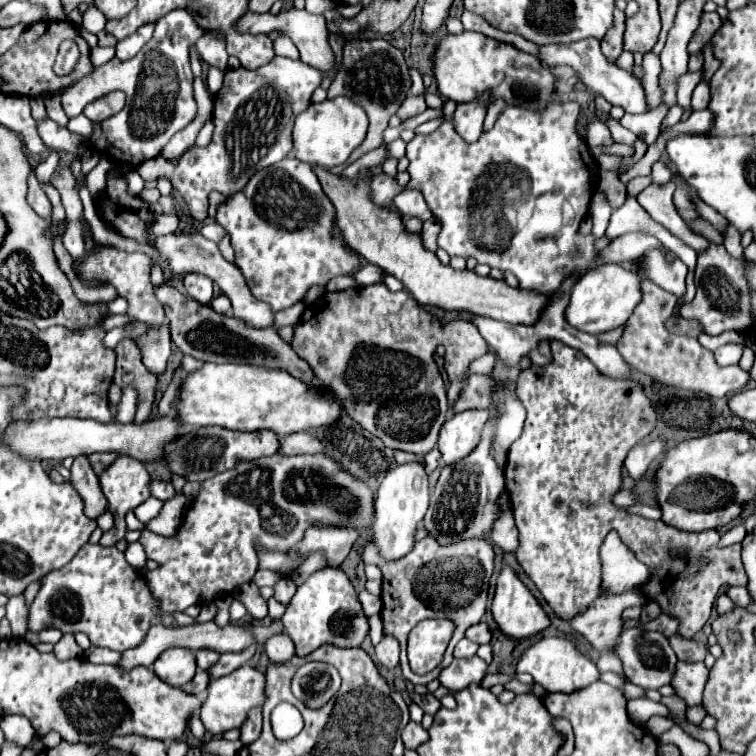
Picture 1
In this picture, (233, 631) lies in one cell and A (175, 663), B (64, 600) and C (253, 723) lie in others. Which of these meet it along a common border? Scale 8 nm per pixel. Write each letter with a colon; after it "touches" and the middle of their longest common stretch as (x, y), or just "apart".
A: touches (170, 648)
B: touches (147, 633)
C: apart

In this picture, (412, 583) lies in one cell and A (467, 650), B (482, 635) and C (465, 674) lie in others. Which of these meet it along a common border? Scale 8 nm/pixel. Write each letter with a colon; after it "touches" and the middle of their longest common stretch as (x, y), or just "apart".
A: touches (455, 646)
B: touches (472, 624)
C: touches (445, 666)

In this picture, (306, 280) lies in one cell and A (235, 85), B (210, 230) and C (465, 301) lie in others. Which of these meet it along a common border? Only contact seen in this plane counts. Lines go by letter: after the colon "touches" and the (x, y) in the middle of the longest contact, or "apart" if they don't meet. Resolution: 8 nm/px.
A: touches (256, 172)
B: touches (220, 225)
C: touches (325, 194)

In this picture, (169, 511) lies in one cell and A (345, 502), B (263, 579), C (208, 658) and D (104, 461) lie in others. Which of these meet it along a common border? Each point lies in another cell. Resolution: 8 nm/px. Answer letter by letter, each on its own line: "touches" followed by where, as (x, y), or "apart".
A: touches (179, 527)
B: apart
C: apart
D: apart

